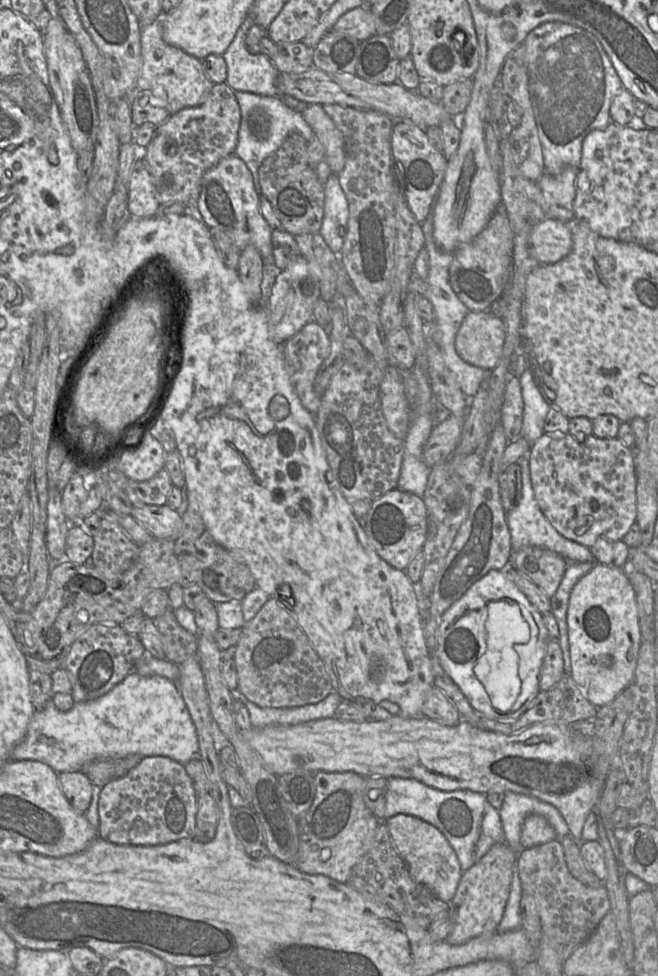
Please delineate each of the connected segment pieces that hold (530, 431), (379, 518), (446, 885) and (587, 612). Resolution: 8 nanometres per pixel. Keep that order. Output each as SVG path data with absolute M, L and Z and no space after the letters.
M529 369L519 379L524 401L521 435L533 445L544 434L544 422L551 406L535 384Z
M393 489L372 501L364 531L375 552L391 567L406 571L414 556L423 551L427 537L427 509L422 497Z
M397 814L383 823L412 879L425 886L439 899L449 903L456 893L463 871L454 849L445 836L433 825L410 815Z
M594 564L571 591L567 624L570 674L589 702L603 707L633 681L642 642L635 591L622 567Z

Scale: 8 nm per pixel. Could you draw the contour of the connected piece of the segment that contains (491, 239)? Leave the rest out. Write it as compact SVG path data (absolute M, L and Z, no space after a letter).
M500 205L484 230L453 253L449 267L450 285L470 311L486 311L500 297L511 278L514 235L508 215Z

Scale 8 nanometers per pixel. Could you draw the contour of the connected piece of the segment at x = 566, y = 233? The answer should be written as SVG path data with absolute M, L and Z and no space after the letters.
M544 218L533 228L530 245L532 254L540 265L562 260L572 249L571 224Z

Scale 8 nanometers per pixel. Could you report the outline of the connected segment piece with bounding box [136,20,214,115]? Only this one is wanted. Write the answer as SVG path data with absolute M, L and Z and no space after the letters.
M160 20L141 26L140 44L142 62L136 91L151 91L153 95L166 101L170 115L186 107L198 106L204 101L214 83L206 75L201 60L163 40Z

